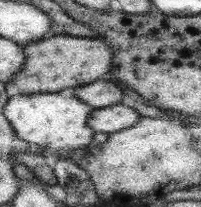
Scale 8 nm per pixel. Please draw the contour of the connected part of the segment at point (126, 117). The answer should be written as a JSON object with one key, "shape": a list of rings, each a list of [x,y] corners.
{"shape":[[[117,103],[105,108],[92,109],[88,125],[92,127],[93,132],[109,135],[128,129],[139,120],[140,116],[135,109]]]}

